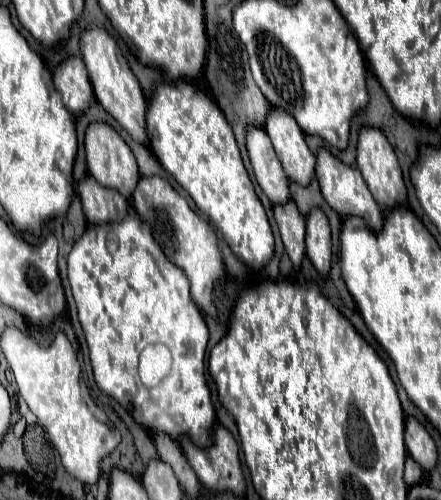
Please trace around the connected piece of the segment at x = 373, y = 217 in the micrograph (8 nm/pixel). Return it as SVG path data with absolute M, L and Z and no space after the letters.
M319 148L317 152L317 168L315 168L319 186L321 186L321 194L325 198L325 202L341 216L359 216L363 220L367 220L367 224L373 228L373 232L379 232L383 226L383 214L381 208L377 206L377 202L373 202L373 196L369 194L365 180L361 178L361 172L353 166L343 164L341 160L337 160L329 150Z

